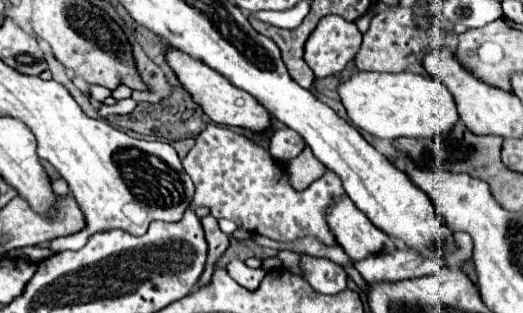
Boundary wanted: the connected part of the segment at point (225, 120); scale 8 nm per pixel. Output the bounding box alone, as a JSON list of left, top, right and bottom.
[167,48,269,132]

